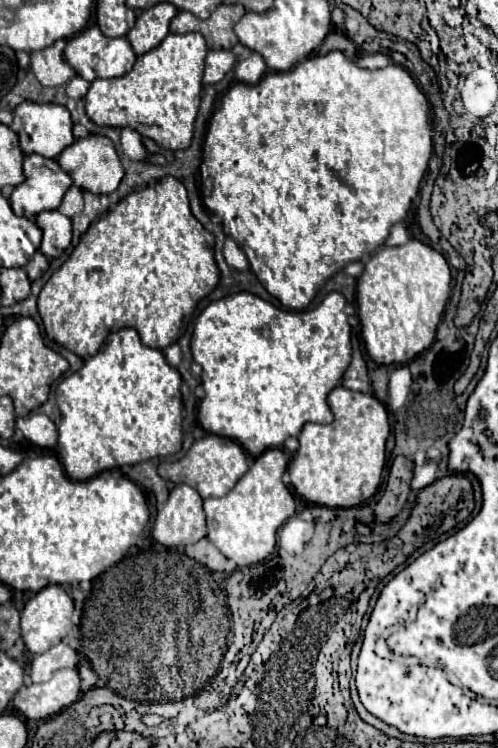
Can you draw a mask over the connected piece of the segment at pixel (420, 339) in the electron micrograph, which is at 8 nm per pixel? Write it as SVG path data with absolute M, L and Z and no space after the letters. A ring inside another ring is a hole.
M409 240L403 246L383 246L365 264L357 280L357 304L367 354L377 364L407 364L427 350L437 334L451 290L451 270L443 254Z

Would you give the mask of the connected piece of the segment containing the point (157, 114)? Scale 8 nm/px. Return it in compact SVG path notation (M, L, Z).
M199 32L167 34L151 52L137 58L131 72L119 78L97 78L85 96L89 120L99 126L133 128L169 150L185 150L193 138L193 124L201 102L207 44Z

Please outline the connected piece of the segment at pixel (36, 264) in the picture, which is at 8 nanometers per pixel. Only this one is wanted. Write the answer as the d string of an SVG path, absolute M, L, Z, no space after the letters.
M37 250L37 254L33 254L33 258L27 262L25 272L29 274L29 280L37 280L47 268L49 268L49 260Z

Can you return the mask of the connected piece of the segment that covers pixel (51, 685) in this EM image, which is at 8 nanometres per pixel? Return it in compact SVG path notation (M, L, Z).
M75 668L57 670L49 682L33 682L15 694L15 708L27 718L45 720L79 698L79 674Z

